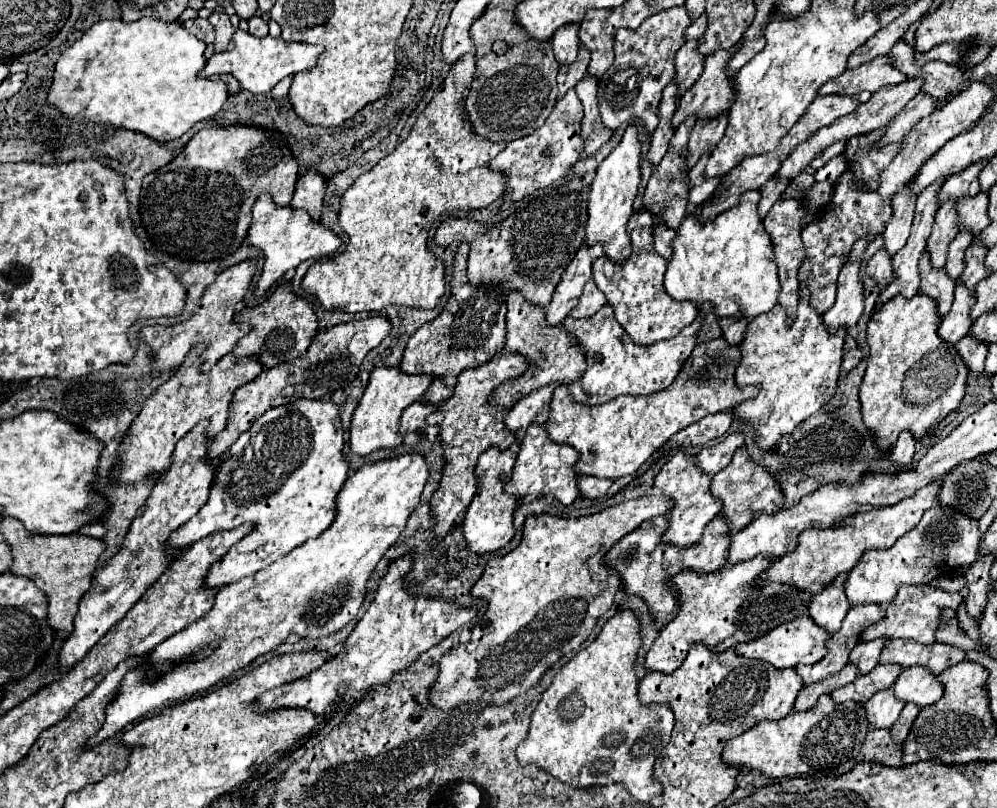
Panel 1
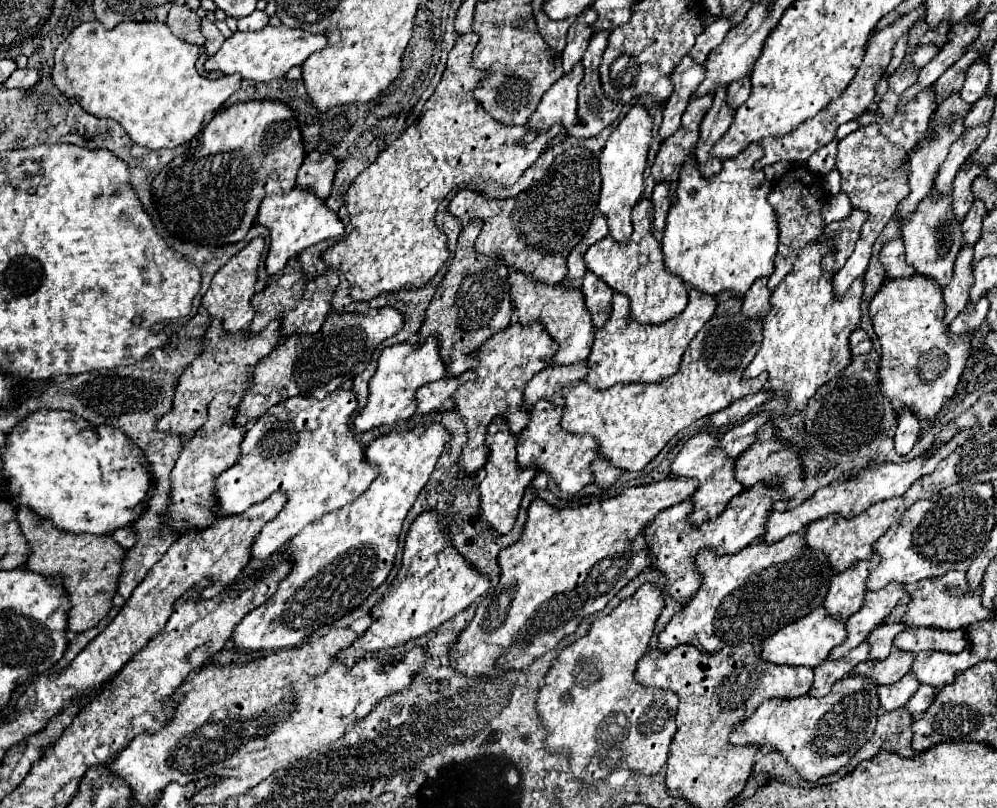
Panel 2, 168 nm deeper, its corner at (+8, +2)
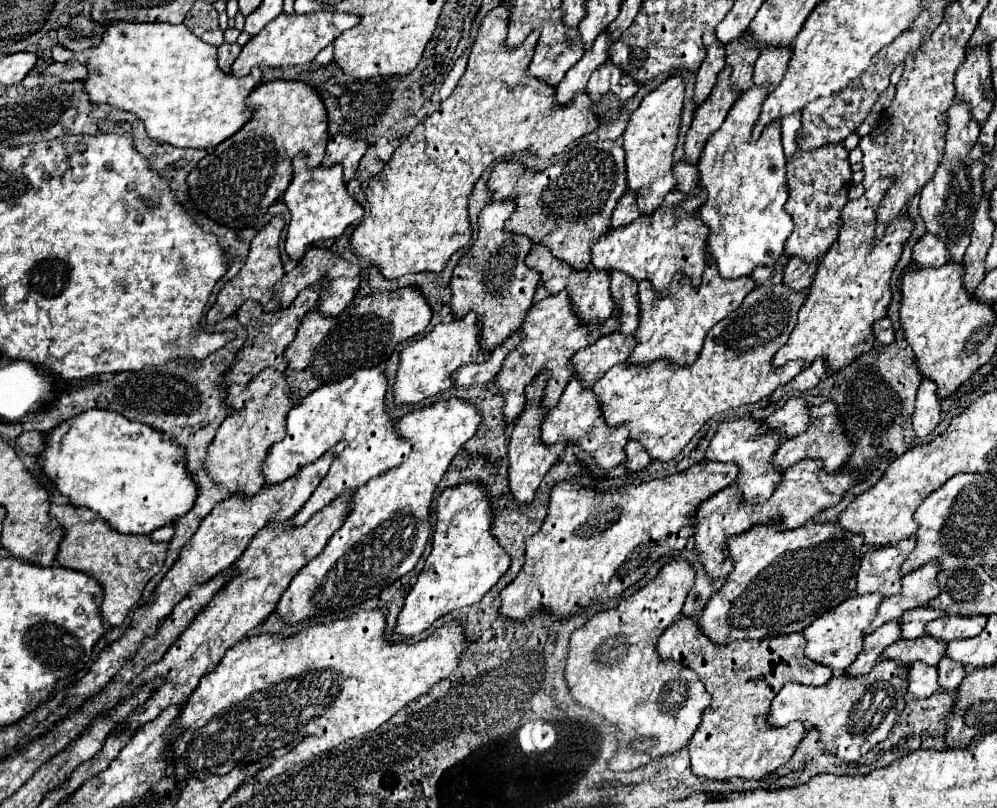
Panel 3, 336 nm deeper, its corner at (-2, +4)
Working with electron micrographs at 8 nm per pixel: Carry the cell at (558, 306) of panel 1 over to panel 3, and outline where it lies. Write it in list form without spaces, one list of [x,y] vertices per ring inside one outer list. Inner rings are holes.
[[[626,193],[620,197],[614,213],[612,213],[612,227],[610,229],[618,229],[622,225],[628,225],[632,223],[634,219],[638,219],[640,213],[636,209],[636,199],[634,199],[634,193]]]

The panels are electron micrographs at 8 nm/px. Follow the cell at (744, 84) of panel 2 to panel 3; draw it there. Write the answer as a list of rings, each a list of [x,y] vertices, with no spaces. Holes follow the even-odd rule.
[[[790,47],[762,49],[762,53],[754,65],[754,85],[774,89],[786,71],[788,53],[790,53]]]

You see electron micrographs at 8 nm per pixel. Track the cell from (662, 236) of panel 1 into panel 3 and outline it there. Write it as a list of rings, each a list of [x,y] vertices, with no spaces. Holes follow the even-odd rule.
[[[680,161],[672,169],[674,169],[674,177],[678,179],[678,183],[676,183],[678,191],[684,191],[684,195],[686,195],[686,191],[696,189],[694,187],[694,183],[698,181],[698,175],[696,175],[698,169],[696,169],[696,165],[688,165],[688,163]]]

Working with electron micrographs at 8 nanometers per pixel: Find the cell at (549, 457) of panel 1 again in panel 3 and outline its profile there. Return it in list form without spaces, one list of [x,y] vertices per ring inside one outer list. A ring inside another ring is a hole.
[[[572,377],[570,383],[566,385],[558,405],[554,409],[550,409],[542,419],[542,441],[546,445],[552,445],[552,443],[578,445],[582,451],[588,451],[592,455],[598,469],[608,471],[608,469],[618,467],[626,457],[624,445],[628,441],[628,429],[626,427],[608,429],[608,425],[604,425],[604,419],[602,419],[594,393],[590,389],[582,389],[578,379]]]

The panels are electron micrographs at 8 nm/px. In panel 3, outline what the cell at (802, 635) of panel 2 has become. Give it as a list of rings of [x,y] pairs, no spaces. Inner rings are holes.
[[[882,595],[850,597],[848,601],[842,601],[836,609],[830,609],[828,613],[824,613],[824,617],[818,617],[816,621],[812,621],[812,625],[808,625],[808,629],[804,629],[804,633],[802,633],[806,639],[804,655],[810,661],[826,665],[834,671],[846,669],[856,659],[856,655],[862,651],[862,641],[864,641],[866,629],[868,629],[870,621],[874,619],[880,601],[882,601]]]

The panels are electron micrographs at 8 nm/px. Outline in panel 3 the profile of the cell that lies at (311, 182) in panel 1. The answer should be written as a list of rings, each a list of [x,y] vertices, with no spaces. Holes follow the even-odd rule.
[[[336,135],[328,141],[326,145],[326,155],[322,161],[322,167],[332,167],[332,165],[342,165],[344,169],[344,181],[348,183],[358,167],[358,161],[366,153],[368,145],[366,141],[354,141],[344,135]]]

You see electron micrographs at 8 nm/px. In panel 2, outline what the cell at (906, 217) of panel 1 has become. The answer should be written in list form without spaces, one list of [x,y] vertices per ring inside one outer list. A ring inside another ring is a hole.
[[[958,91],[952,93],[946,101],[942,101],[942,103],[938,105],[938,109],[936,109],[936,113],[934,113],[934,119],[930,121],[930,127],[928,127],[928,131],[926,131],[926,135],[924,135],[924,139],[922,139],[922,145],[910,155],[910,175],[908,175],[908,181],[910,181],[910,189],[912,189],[912,191],[910,191],[910,195],[898,205],[898,215],[900,215],[900,219],[906,219],[906,215],[910,215],[910,211],[914,211],[914,207],[922,201],[922,197],[928,195],[928,189],[930,189],[930,185],[932,185],[932,181],[934,181],[934,175],[936,175],[938,167],[940,167],[942,161],[946,159],[946,155],[948,155],[952,143],[954,143],[954,141],[962,135],[962,131],[964,131],[964,119],[966,119],[970,107],[972,107],[972,105],[966,103],[966,101],[962,101],[962,97],[960,97]]]

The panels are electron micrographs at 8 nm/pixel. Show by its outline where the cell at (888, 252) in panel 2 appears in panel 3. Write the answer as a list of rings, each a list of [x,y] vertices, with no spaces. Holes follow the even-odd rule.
[[[926,233],[912,247],[912,261],[918,267],[926,269],[926,267],[942,267],[944,263],[950,261],[950,257],[946,253],[946,245],[938,241],[938,237],[932,237],[930,233]]]

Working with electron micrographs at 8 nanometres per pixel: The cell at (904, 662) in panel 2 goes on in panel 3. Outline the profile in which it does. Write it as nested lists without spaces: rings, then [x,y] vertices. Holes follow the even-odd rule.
[[[928,635],[918,637],[914,641],[896,641],[890,647],[884,649],[884,655],[880,659],[890,659],[890,661],[898,661],[900,665],[908,667],[916,661],[922,661],[926,665],[936,667],[938,661],[942,659],[942,653],[946,649],[944,641],[932,639]]]

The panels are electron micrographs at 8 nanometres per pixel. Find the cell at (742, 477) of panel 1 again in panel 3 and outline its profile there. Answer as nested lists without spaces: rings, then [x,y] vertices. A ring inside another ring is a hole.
[[[824,403],[820,407],[810,407],[808,409],[808,415],[810,415],[812,425],[808,425],[808,429],[804,433],[796,435],[792,439],[786,439],[776,449],[774,459],[772,459],[772,467],[776,471],[784,471],[786,467],[790,467],[796,461],[802,461],[802,459],[820,459],[822,465],[824,465],[824,471],[826,473],[834,473],[848,459],[848,455],[852,451],[852,445],[850,445],[850,441],[844,435],[844,429],[840,425],[840,419],[836,417],[836,405],[834,403]]]

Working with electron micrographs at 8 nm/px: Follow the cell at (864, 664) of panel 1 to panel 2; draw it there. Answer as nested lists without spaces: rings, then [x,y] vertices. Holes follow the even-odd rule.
[[[884,623],[884,625],[878,625],[868,641],[872,645],[872,651],[870,651],[870,659],[886,659],[894,647],[894,637],[902,631],[906,631],[908,625],[906,623]]]

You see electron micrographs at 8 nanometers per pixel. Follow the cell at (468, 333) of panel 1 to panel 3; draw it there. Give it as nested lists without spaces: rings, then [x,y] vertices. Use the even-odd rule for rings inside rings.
[[[514,201],[488,203],[478,215],[478,237],[466,255],[458,261],[450,281],[452,317],[464,317],[470,311],[478,315],[480,347],[492,353],[502,341],[516,333],[524,321],[526,309],[532,307],[532,297],[540,283],[540,275],[526,267],[524,259],[532,241],[522,235],[504,233],[504,221],[514,211]]]

